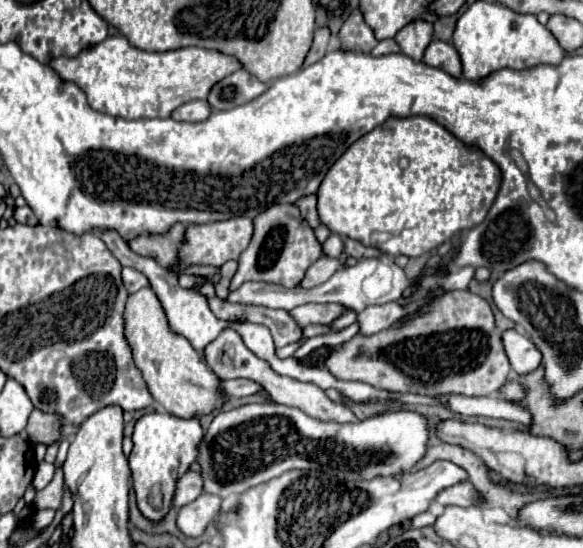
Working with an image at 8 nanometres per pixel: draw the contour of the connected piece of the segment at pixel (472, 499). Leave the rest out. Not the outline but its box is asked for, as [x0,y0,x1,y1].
[434,481,478,507]

